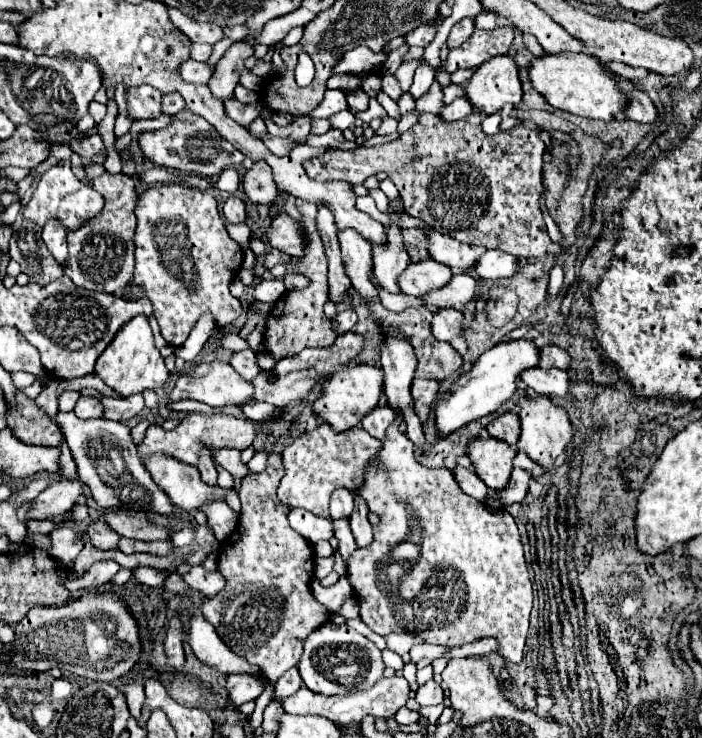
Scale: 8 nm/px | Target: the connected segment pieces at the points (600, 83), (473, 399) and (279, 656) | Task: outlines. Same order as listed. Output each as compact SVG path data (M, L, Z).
M543 54L535 58L529 66L531 86L555 108L563 112L577 114L581 118L593 120L613 120L617 112L623 112L627 106L627 98L617 90L615 80L605 76L603 62L589 54Z
M511 340L511 342L499 342L497 346L493 346L491 350L483 352L473 368L465 374L461 374L451 388L447 390L447 394L443 398L439 398L433 406L433 420L435 420L435 428L437 434L441 436L449 436L451 432L459 430L461 426L479 420L487 414L493 414L505 400L509 400L517 386L517 378L523 370L533 368L539 364L539 348L531 342L531 340Z
M279 454L267 456L267 468L259 474L249 474L239 484L239 498L241 498L241 516L239 524L233 530L231 536L227 536L217 554L217 570L223 574L227 586L215 596L203 600L203 616L215 626L217 634L223 638L223 642L241 658L245 658L251 664L257 664L265 670L267 678L271 682L277 682L277 678L297 666L301 654L303 654L303 640L317 630L321 624L325 624L331 616L331 612L321 606L313 596L309 582L313 578L313 550L307 544L307 540L297 534L289 522L287 522L287 504L283 504L277 498L277 486L285 474L283 462Z

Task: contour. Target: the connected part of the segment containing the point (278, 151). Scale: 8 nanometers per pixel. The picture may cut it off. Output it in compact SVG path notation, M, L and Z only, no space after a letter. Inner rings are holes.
M265 134L261 136L261 140L267 144L267 148L275 154L275 156L285 156L293 150L295 142L291 138L277 138L277 136L271 136L271 134Z

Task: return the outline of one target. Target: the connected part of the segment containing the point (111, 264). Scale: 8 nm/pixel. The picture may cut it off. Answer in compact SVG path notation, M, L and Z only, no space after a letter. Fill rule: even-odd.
M105 172L93 182L93 188L105 198L105 206L95 218L91 218L91 222L87 222L87 226L81 226L79 230L71 230L67 234L69 256L63 270L75 282L75 286L109 294L121 294L121 290L133 278L133 264L135 264L135 244L133 244L137 226L137 218L133 214L137 202L135 180L123 172L119 174Z

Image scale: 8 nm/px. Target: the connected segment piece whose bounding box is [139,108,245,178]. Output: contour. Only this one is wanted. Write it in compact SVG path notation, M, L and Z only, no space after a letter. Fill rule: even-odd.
M187 108L181 110L179 114L175 114L171 118L169 126L165 126L161 130L153 130L153 132L143 132L139 136L139 148L141 148L143 158L151 160L157 166L165 166L171 170L175 168L185 174L195 174L201 178L217 176L225 168L239 166L245 158L233 144L229 144L225 138L221 138L217 134L217 130L205 118L191 114Z

